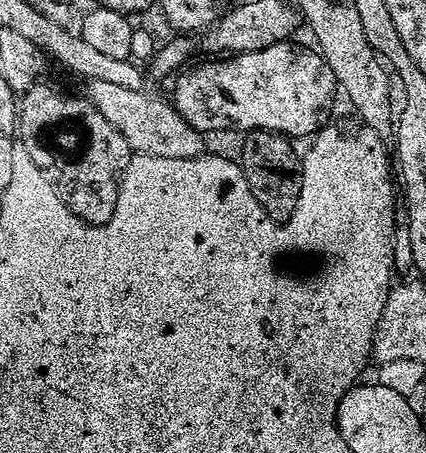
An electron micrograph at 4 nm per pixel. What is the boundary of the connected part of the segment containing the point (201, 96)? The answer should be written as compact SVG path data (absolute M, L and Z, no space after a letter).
M291 41L274 43L263 50L207 61L211 63L182 72L174 80L175 89L171 96L173 106L200 133L229 128L239 129L242 133L264 131L283 134L293 139L316 134L326 122L324 119L333 103L333 95L337 93L337 84L333 71L322 55L293 44Z

